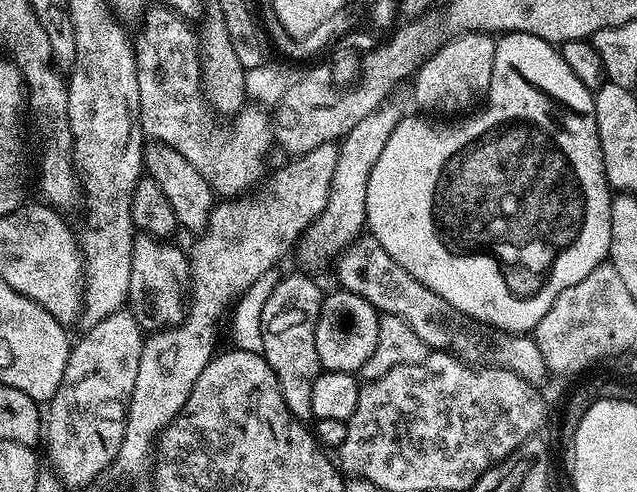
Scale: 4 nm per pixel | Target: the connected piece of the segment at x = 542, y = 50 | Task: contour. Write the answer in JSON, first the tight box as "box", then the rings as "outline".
{"box":[366,33,613,335],"outline":[[[504,33],[495,43],[493,79],[489,83],[485,104],[471,116],[456,120],[459,121],[456,125],[434,125],[431,122],[434,120],[422,116],[404,116],[400,120],[393,135],[389,135],[389,143],[385,143],[385,151],[381,151],[381,159],[377,159],[377,167],[373,167],[369,175],[366,228],[370,236],[375,237],[385,251],[389,251],[391,257],[413,275],[413,279],[429,287],[429,291],[441,295],[445,303],[457,307],[474,321],[483,321],[507,333],[527,335],[535,330],[561,291],[580,283],[585,275],[608,260],[613,190],[607,183],[601,139],[597,135],[595,98],[592,90],[587,89],[577,75],[573,75],[569,63],[565,63],[562,52],[556,46],[550,45],[545,39],[537,39],[537,35]]]}

